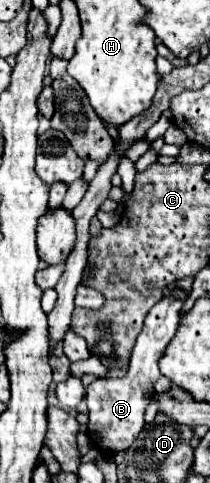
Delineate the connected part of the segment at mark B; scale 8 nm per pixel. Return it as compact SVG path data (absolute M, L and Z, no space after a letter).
M173 288L171 296L161 298L161 302L157 302L157 306L151 308L151 312L145 318L145 326L131 352L129 370L123 376L123 380L97 378L93 384L87 386L87 394L85 394L85 402L89 408L87 434L97 448L109 450L109 454L117 452L117 450L127 450L133 444L133 440L139 436L139 432L143 430L143 424L145 424L143 414L153 398L153 392L155 392L153 384L161 376L157 362L159 362L161 354L165 352L165 346L177 332L177 326L181 320L181 310L183 310L183 304L187 298L189 298L187 290Z

